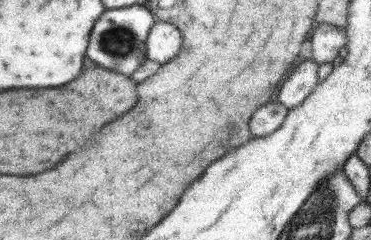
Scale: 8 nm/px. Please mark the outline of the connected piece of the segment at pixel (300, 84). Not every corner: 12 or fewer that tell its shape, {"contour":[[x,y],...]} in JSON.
{"contour":[[305,60],[281,86],[276,101],[301,105],[319,83],[319,67]]}

